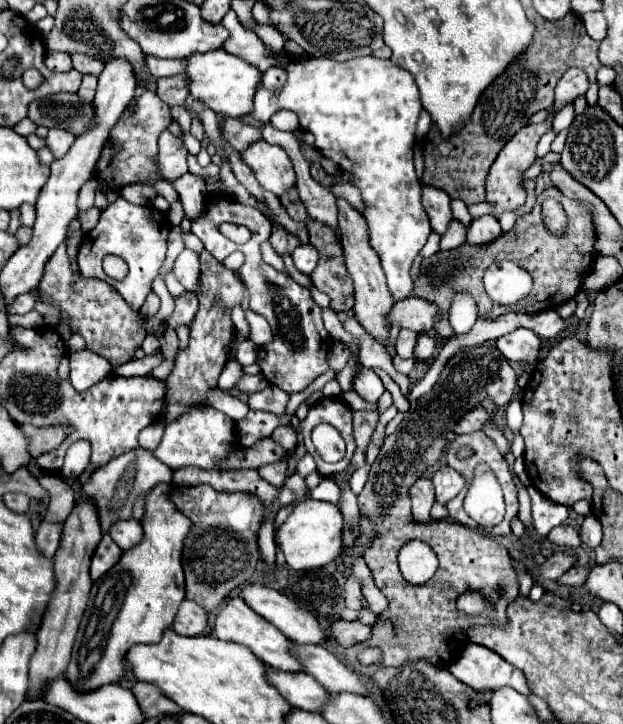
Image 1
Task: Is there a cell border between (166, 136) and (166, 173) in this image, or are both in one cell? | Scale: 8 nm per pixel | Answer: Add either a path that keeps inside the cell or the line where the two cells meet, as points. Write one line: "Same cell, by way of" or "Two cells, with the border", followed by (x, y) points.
Same cell, by way of (166, 161)

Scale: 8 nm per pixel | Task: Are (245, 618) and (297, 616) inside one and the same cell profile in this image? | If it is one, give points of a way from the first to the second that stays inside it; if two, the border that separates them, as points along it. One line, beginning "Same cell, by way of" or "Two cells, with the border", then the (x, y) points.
Two cells, with the border (239, 596), (243, 598), (243, 601), (257, 615), (261, 615), (263, 619), (267, 619), (269, 623), (280, 629), (283, 635), (290, 639), (290, 642)

